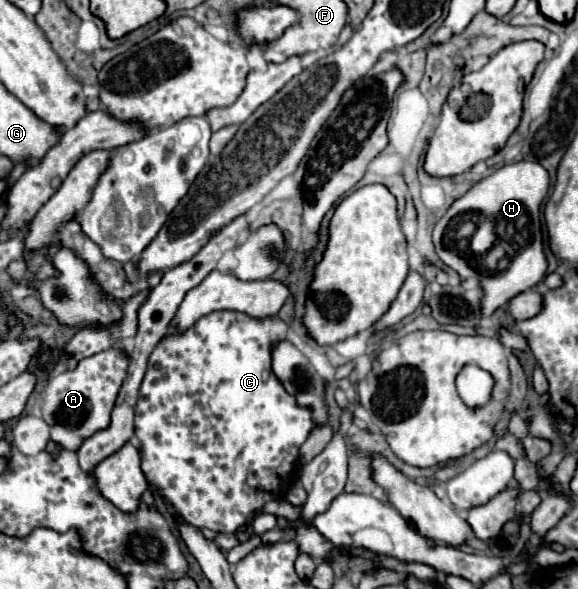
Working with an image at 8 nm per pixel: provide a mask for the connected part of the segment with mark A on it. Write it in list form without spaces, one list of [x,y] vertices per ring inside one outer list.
[[[111,347],[81,359],[75,369],[53,377],[45,387],[45,397],[41,403],[41,417],[51,429],[51,441],[63,449],[77,451],[87,437],[107,429],[111,425],[111,411],[127,375],[127,367],[129,355],[119,347]]]

